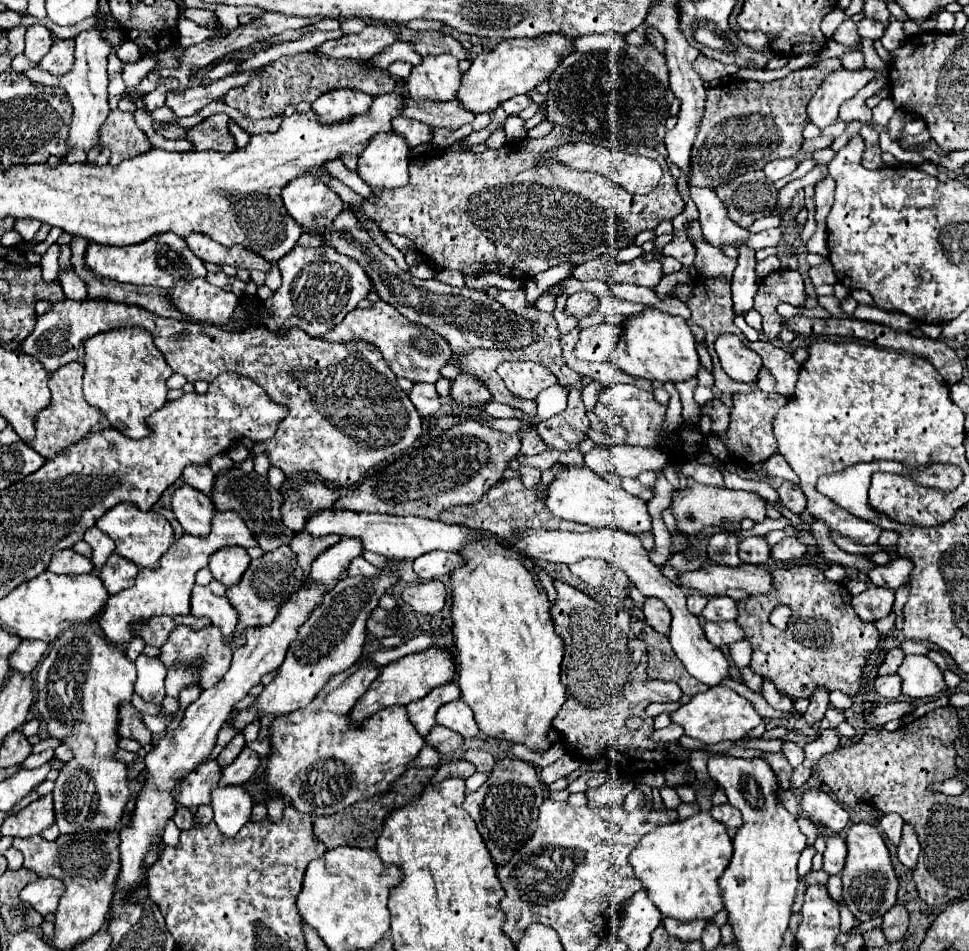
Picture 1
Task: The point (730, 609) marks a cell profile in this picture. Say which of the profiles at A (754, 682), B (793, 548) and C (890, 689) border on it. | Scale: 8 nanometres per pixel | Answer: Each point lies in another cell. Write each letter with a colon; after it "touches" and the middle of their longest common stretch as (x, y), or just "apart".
A: apart
B: apart
C: apart

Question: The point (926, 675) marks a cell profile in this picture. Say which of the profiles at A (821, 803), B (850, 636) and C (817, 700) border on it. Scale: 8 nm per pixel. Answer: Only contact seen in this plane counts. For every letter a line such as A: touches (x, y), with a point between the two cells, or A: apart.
A: apart
B: apart
C: apart

